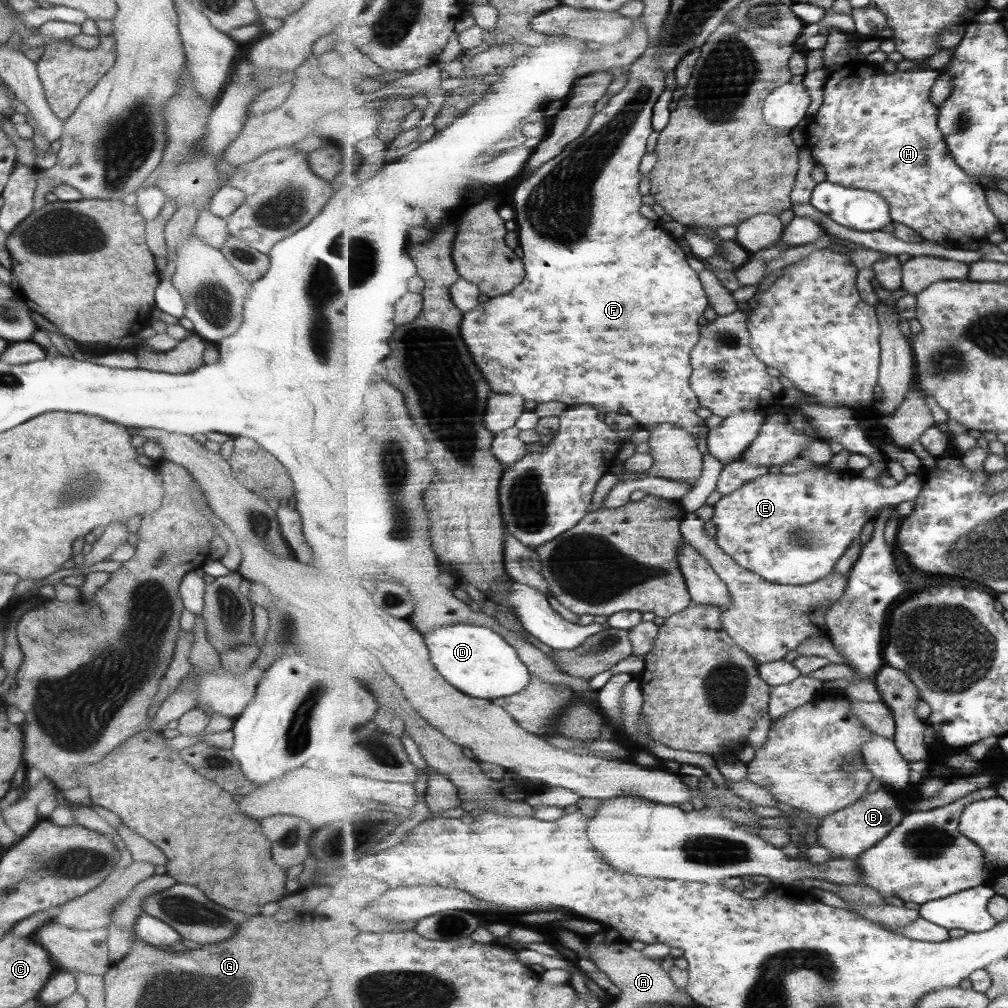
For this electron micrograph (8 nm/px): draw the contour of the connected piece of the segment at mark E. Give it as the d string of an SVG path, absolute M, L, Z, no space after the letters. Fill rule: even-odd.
M816 466L796 475L773 470L754 482L746 483L734 494L725 496L715 504L712 520L719 528L718 545L743 568L760 574L774 584L814 584L835 572L838 562L854 541L860 538L864 526L874 522L882 506L915 501L922 491L923 483L916 473L909 474L904 482L898 482L894 487L885 487L879 483L879 479L864 479L858 472L849 469L836 471L828 466Z

